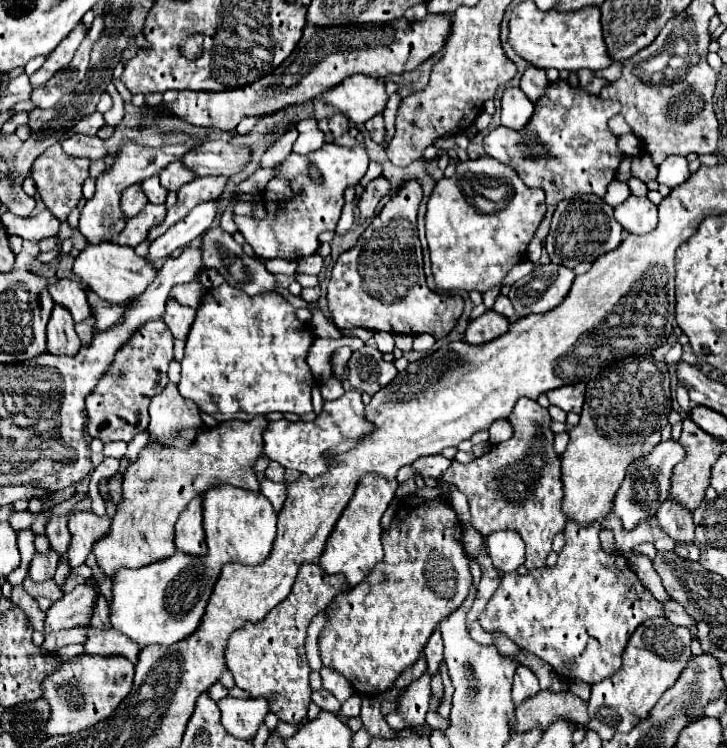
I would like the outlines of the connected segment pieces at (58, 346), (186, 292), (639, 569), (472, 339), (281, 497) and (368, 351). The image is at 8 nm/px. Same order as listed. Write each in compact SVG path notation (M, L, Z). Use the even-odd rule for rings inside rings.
M55 305L47 323L47 351L57 355L75 355L79 345L81 341L75 333L75 321L71 313L63 309L63 305Z
M191 281L185 285L175 285L171 289L171 297L175 297L181 305L189 305L189 307L197 307L203 299L203 285L199 281Z
M631 553L631 555L627 557L627 565L629 565L629 569L639 577L639 581L651 591L659 602L662 603L670 599L661 584L661 578L653 567L652 560L647 559L645 555L635 555L635 553Z
M487 311L481 317L473 319L465 331L465 341L479 345L479 343L487 343L503 333L507 333L509 327L509 319L499 315L497 311Z
M263 479L261 481L261 493L271 501L275 511L279 511L283 501L285 501L285 483L273 483L269 479Z
M365 345L359 351L353 351L347 361L349 383L353 389L361 389L369 395L377 393L381 387L393 381L397 369L393 363L383 359L383 353L375 345Z

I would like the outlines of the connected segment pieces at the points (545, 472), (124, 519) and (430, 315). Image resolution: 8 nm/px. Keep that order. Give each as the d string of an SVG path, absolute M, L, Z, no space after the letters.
M521 397L507 421L513 427L511 439L493 445L485 455L467 465L451 461L451 467L443 473L443 481L467 495L471 525L477 531L489 535L497 529L513 529L523 537L527 545L525 567L531 571L545 567L553 537L563 531L567 523L567 517L561 511L561 459L553 449L555 433L549 427L549 411L537 401Z
M255 417L255 421L247 423L225 421L217 427L203 427L189 449L171 449L171 445L163 445L157 451L145 445L137 461L123 473L123 499L117 503L111 531L93 545L97 565L111 577L119 567L137 569L171 557L175 553L173 527L179 513L195 495L201 495L209 487L229 483L241 489L259 491L253 465L263 455L261 433L267 429L267 423L267 417Z
M417 179L403 183L403 187L389 199L389 203L385 203L381 213L373 217L371 225L361 233L355 247L339 255L327 287L329 315L339 329L363 327L371 331L387 331L387 333L403 333L403 335L429 333L433 337L443 337L455 327L455 321L463 311L463 299L459 295L433 293L425 285L423 255L417 237L417 209L421 199L423 199L423 189Z

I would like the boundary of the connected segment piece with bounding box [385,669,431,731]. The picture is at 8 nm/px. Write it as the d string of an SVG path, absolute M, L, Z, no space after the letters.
M429 671L413 681L409 687L403 689L403 693L397 699L397 709L391 711L385 721L389 723L391 729L401 731L407 727L421 727L425 723L425 713L429 711L429 697L431 697L431 687L429 687Z

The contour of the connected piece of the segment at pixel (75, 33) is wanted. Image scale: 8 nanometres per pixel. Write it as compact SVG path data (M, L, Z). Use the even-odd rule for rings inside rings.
M79 23L79 25L63 39L63 43L59 43L59 45L47 55L45 63L41 65L41 69L31 75L31 85L33 85L33 87L43 87L45 81L47 81L49 77L53 77L55 71L67 67L67 65L71 63L71 59L73 59L73 53L77 51L77 47L83 43L85 37L87 37L87 27L85 27L83 23Z

